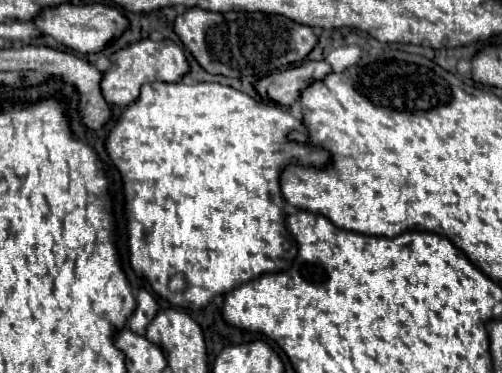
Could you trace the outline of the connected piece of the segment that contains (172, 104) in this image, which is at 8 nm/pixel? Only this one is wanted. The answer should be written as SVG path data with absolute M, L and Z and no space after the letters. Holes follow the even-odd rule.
M186 76L176 82L150 82L142 86L140 98L130 104L124 114L120 116L118 124L112 128L106 140L106 150L114 162L114 166L120 170L122 180L124 180L124 194L126 194L126 220L128 220L128 248L130 248L130 264L136 274L144 276L150 280L152 290L168 300L170 304L184 306L184 308L204 308L208 306L216 296L228 294L230 290L242 286L248 280L254 280L262 274L272 274L272 272L288 272L292 266L292 260L298 254L298 244L292 234L288 234L286 228L286 212L284 212L284 198L280 192L280 174L286 166L296 164L296 166L314 166L314 168L326 168L330 164L330 152L324 150L322 146L316 144L300 144L290 140L290 132L304 132L306 126L296 120L292 114L288 114L284 108L276 104L266 104L260 102L240 90L234 90L230 86L212 82L196 82ZM174 274L184 274L188 286L184 292L174 294L168 290L168 280Z

